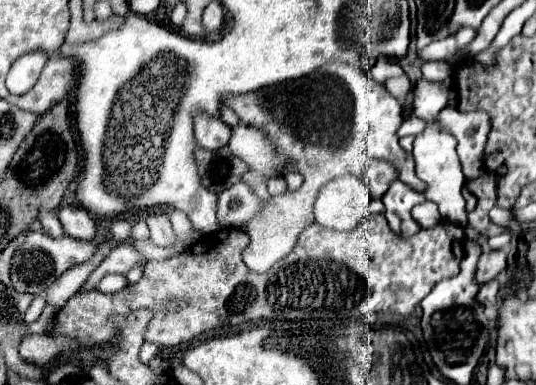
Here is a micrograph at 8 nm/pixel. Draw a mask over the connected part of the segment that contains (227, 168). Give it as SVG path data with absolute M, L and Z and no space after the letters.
M224 146L218 152L196 148L194 154L196 154L196 164L202 184L210 190L222 192L232 184L240 182L242 174L248 172L248 166L240 158L230 154L228 146Z

